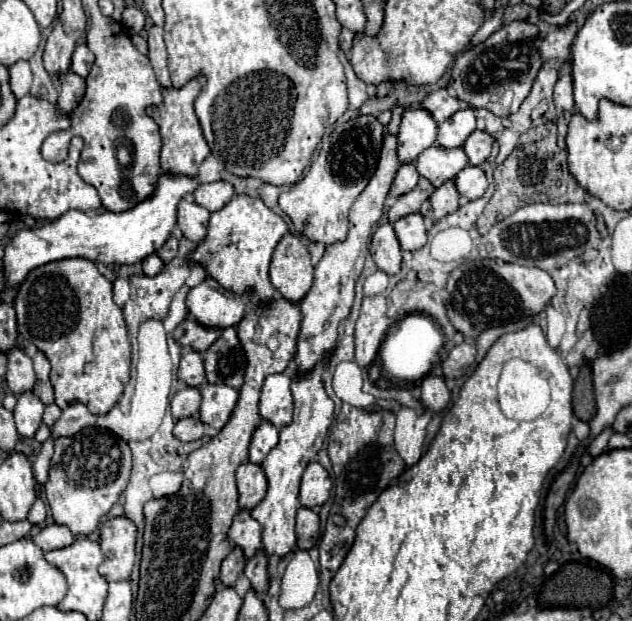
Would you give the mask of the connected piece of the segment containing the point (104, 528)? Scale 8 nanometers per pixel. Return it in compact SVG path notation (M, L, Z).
M114 517L100 525L104 561L98 567L106 581L128 581L136 557L136 527L126 517Z

